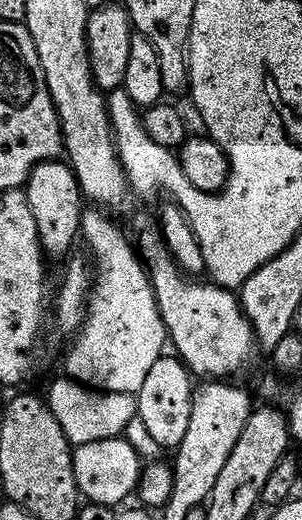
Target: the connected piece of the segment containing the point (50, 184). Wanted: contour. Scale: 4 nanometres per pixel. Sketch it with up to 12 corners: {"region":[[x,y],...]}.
{"region":[[38,163],[23,190],[40,248],[78,241],[86,198],[72,166]]}

